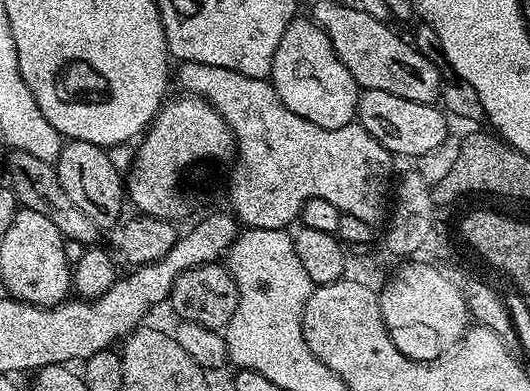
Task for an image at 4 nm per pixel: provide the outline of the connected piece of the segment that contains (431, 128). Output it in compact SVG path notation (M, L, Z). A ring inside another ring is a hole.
M365 89L359 95L358 124L363 125L365 131L369 131L369 135L373 135L373 139L377 139L377 143L384 145L392 155L399 156L400 153L403 157L417 159L421 155L433 151L433 147L441 147L441 143L448 140L449 137L446 120L448 121L448 118L442 108L425 103L413 103L413 99L401 99L401 95L389 95L389 91Z

